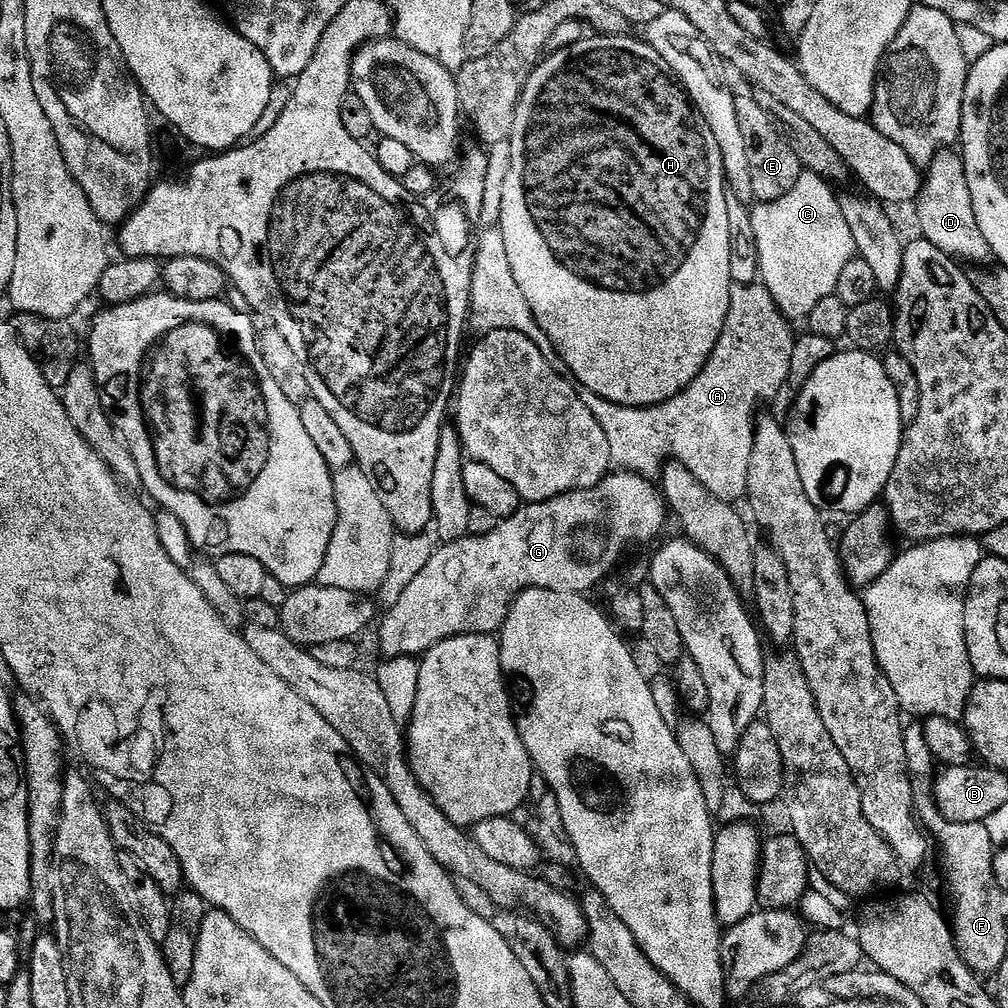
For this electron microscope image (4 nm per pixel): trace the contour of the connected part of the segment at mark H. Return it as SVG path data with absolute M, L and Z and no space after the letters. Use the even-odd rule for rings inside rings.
M592 34L557 53L545 55L536 65L516 104L510 166L502 186L498 231L506 242L506 258L510 258L514 282L518 282L518 290L522 290L538 326L564 359L564 367L571 379L580 388L598 394L598 398L606 402L627 408L649 408L674 398L686 390L694 378L698 378L714 346L718 346L722 326L726 326L734 283L730 274L730 225L722 150L718 150L718 142L714 142L714 134L710 134L706 118L702 118L699 110L692 105L692 100L670 66L666 66L662 54L651 48L647 39L635 40L634 37L632 34Z

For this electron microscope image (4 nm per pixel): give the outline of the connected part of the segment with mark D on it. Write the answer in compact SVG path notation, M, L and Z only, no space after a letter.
M959 151L939 152L930 161L922 176L920 194L914 201L915 208L916 220L920 223L919 235L923 239L929 240L934 246L938 246L938 250L942 250L942 254L951 256L953 260L963 262L965 265L976 264L972 266L984 266L987 265L984 264L987 260L993 259L990 242L986 242L986 234L982 234L982 230L978 226L978 218L974 214L974 198L970 198L970 182L966 182L966 166L963 155Z

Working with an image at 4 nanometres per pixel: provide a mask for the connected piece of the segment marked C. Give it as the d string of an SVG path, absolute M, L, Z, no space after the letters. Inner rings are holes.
M801 171L798 182L787 194L769 204L757 203L751 216L760 263L759 279L770 290L785 319L807 321L810 310L822 298L836 295L838 278L846 262L857 259L837 189L818 174Z

